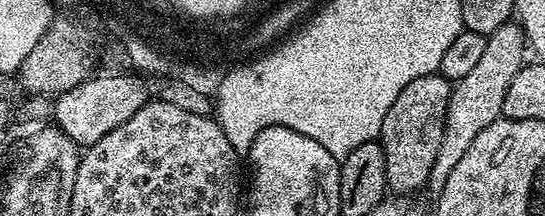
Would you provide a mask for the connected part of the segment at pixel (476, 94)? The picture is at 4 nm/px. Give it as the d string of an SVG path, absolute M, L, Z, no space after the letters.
M509 22L498 26L498 30L494 30L494 34L488 37L486 50L482 53L482 59L474 65L474 70L470 70L466 78L453 83L450 102L446 110L446 122L442 130L442 146L430 170L427 191L439 194L442 186L446 186L446 178L450 178L450 170L458 166L462 154L470 150L474 138L478 138L478 134L482 134L486 126L501 119L502 102L506 102L506 90L510 90L510 82L514 82L514 74L518 74L518 70L526 63L524 52L526 53L526 41L521 25Z

